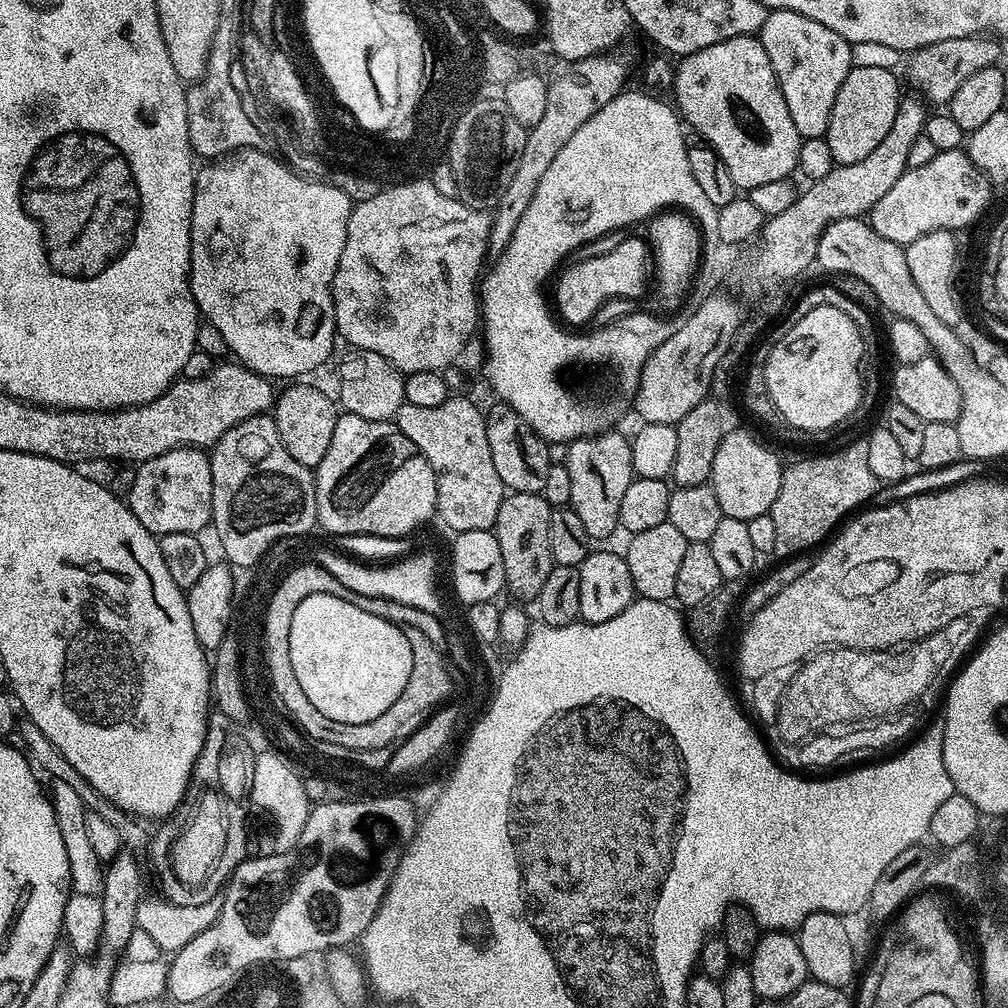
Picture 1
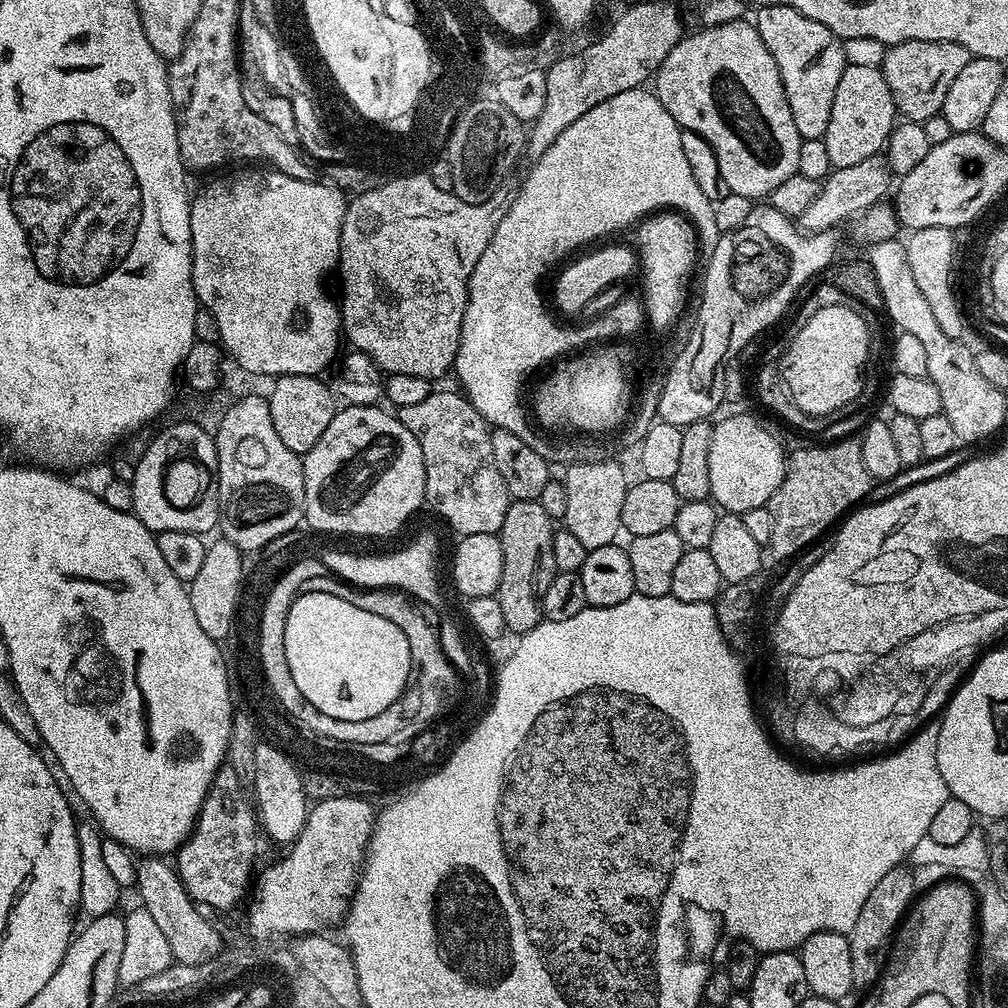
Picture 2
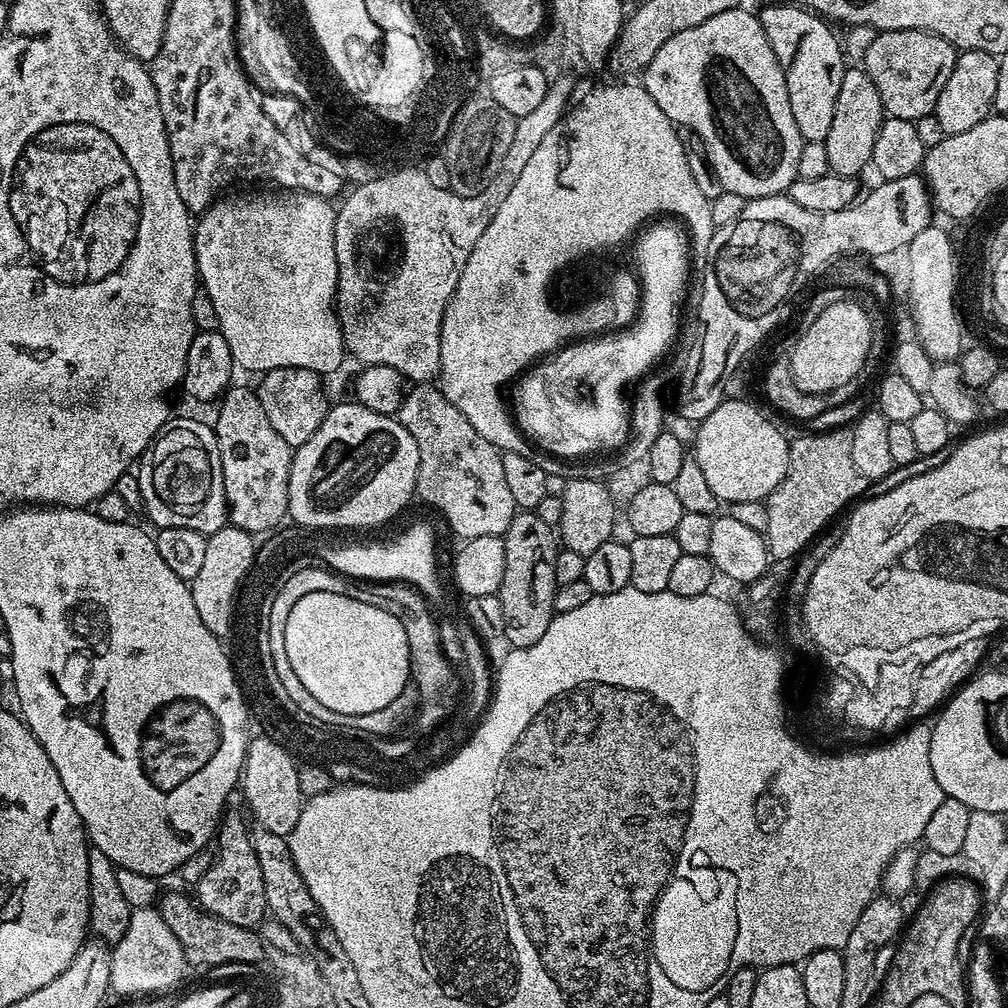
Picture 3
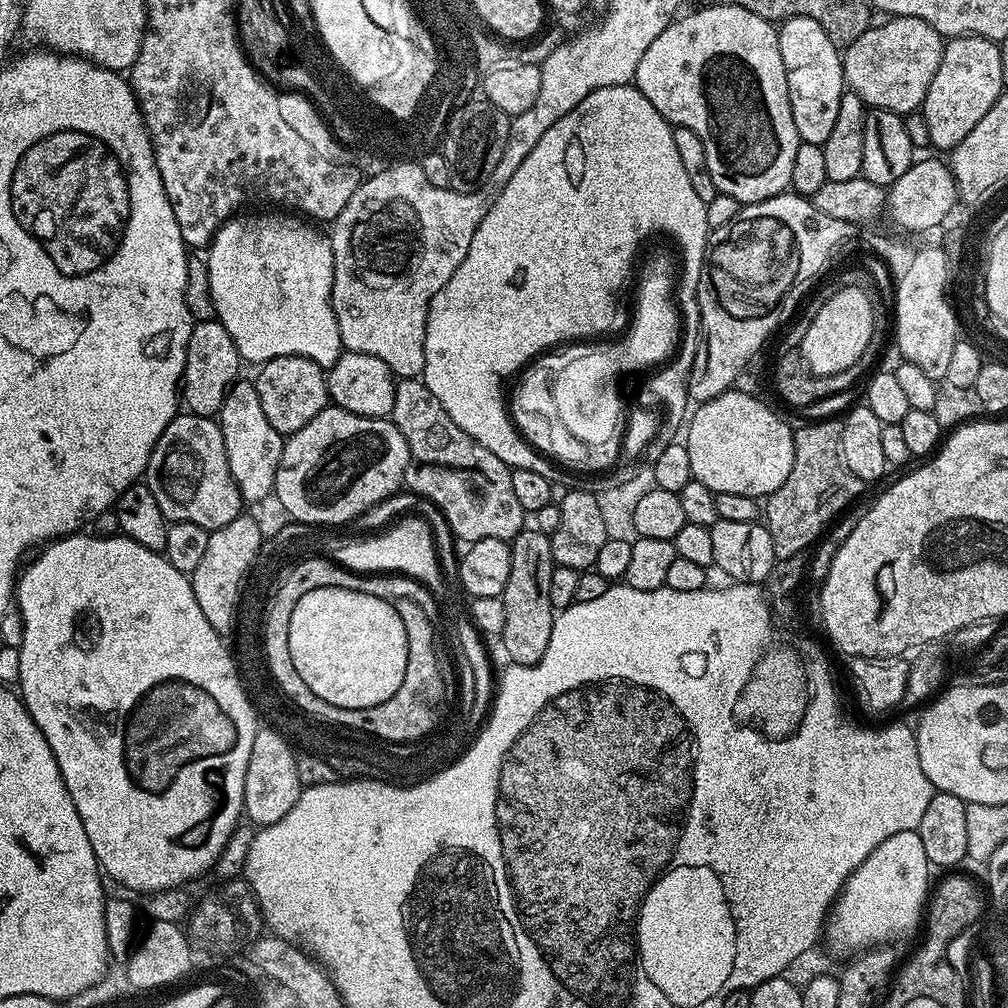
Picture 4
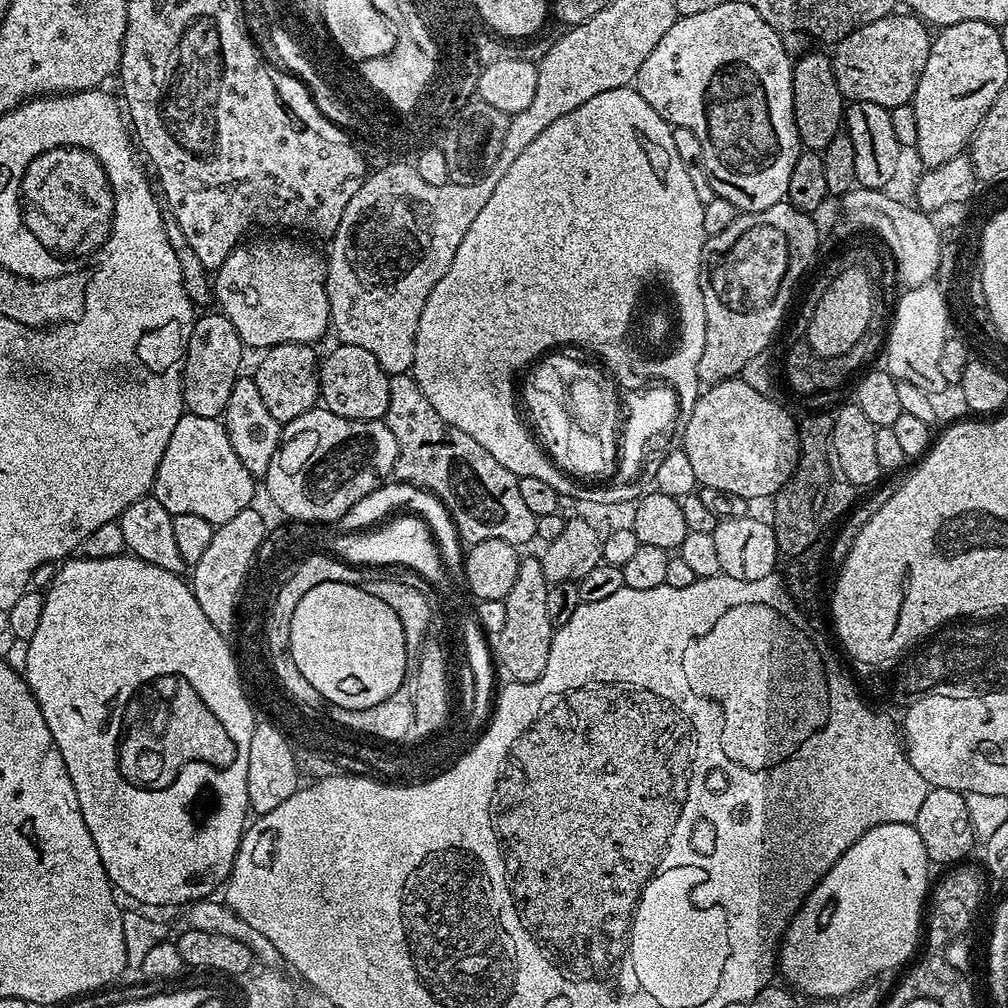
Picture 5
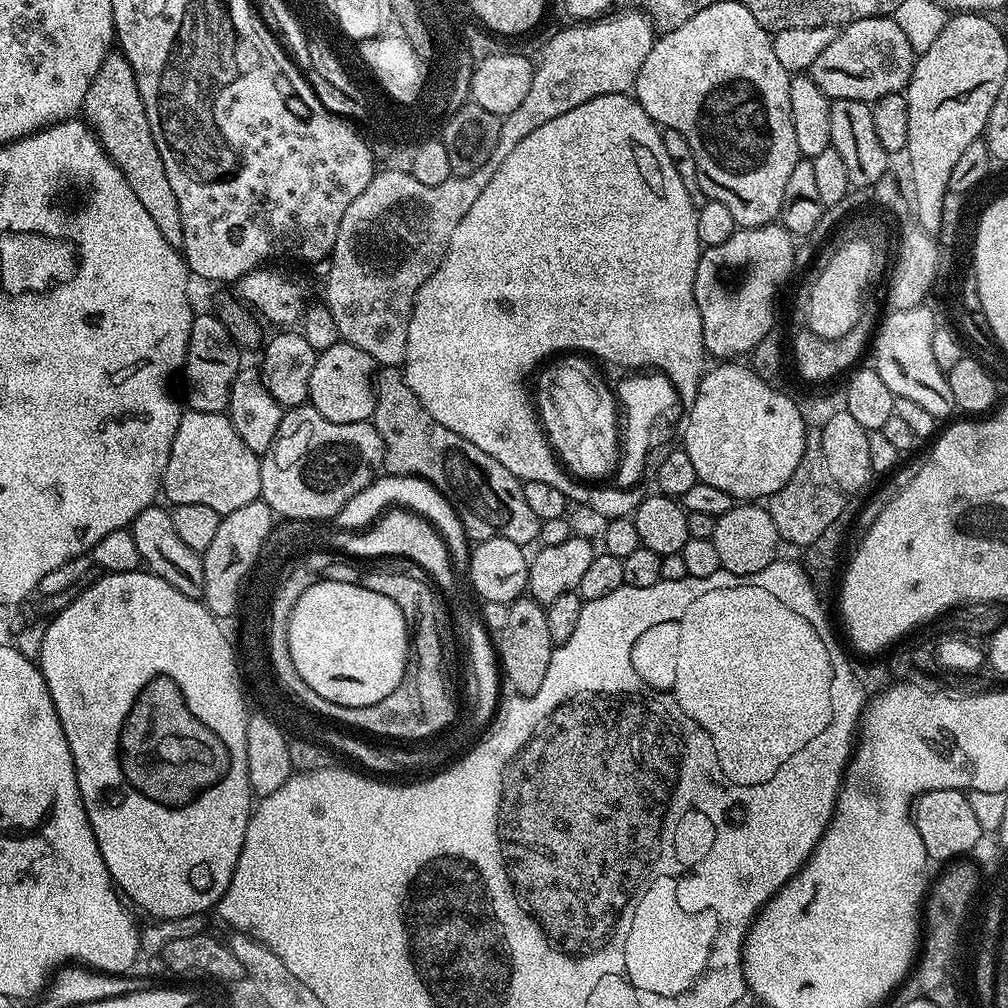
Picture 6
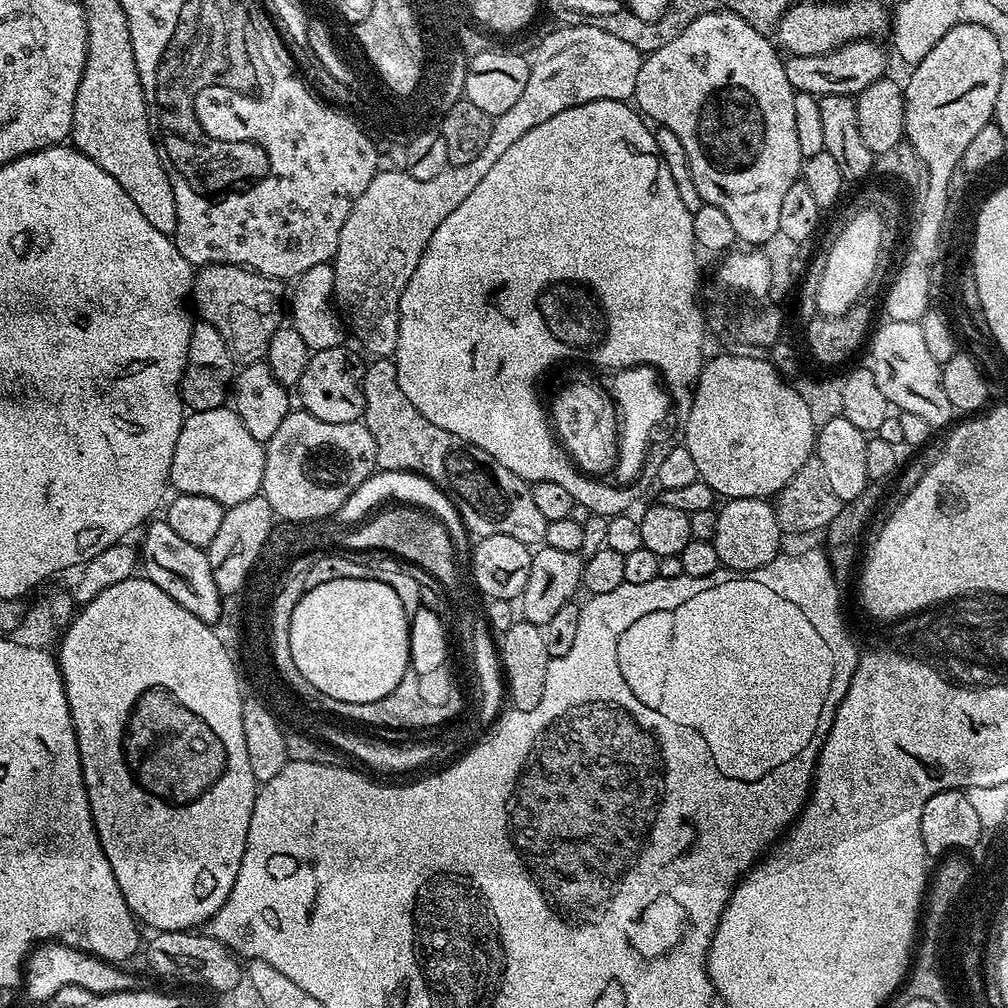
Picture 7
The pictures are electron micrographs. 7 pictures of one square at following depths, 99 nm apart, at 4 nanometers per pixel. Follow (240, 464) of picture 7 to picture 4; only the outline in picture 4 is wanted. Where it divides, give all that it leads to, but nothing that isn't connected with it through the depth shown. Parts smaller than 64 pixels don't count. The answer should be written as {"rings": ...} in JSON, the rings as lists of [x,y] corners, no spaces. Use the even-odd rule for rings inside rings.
{"rings":[[[177,414],[158,438],[143,479],[168,522],[181,520],[209,530],[221,528],[242,515],[240,507],[246,504],[230,474],[219,423],[207,416]]]}

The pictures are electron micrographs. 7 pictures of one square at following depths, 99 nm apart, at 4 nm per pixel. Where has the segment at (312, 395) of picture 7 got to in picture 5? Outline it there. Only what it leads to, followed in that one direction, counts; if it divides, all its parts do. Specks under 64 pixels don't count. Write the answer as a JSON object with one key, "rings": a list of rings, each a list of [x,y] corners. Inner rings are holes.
{"rings":[[[337,343],[336,349],[320,360],[320,400],[323,407],[351,420],[383,420],[388,409],[389,373],[378,366],[378,358],[362,346]]]}

